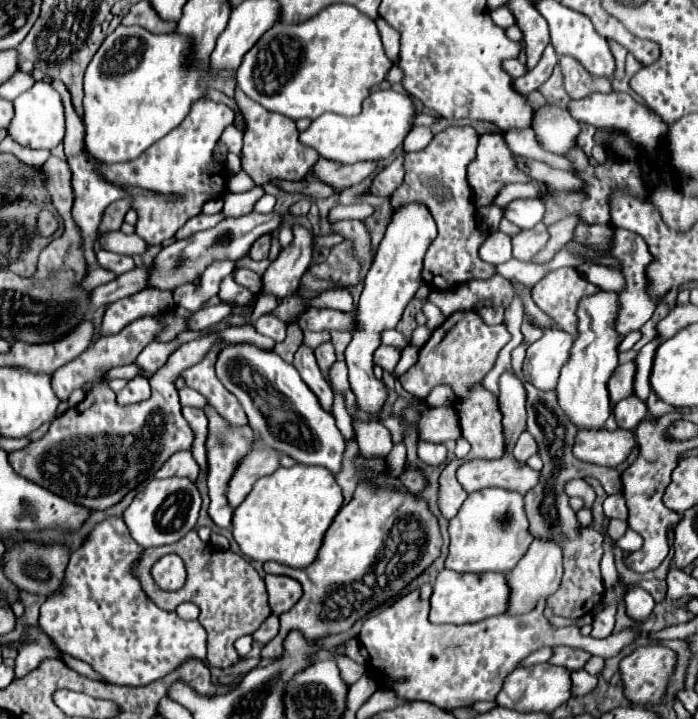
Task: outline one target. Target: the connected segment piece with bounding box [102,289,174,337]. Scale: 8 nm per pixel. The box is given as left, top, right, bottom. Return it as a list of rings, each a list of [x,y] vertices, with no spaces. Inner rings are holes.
[[[144,289],[136,295],[124,297],[108,307],[102,321],[102,337],[122,331],[128,323],[144,317],[146,313],[160,315],[164,311],[170,311],[172,307],[174,307],[172,293],[162,289]]]

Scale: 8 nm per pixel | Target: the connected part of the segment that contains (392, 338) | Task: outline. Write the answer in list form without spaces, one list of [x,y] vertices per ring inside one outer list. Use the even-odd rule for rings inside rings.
[[[390,329],[390,331],[382,333],[382,343],[390,345],[390,347],[396,347],[396,349],[404,349],[408,345],[408,339],[400,331]]]

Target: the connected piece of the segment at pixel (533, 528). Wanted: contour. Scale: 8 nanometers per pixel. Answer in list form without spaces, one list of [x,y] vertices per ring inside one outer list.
[[[522,342],[520,347],[514,349],[512,369],[522,379],[524,389],[526,389],[526,415],[528,415],[526,431],[536,439],[536,443],[538,443],[538,455],[542,457],[544,467],[540,471],[538,485],[534,485],[524,495],[524,505],[526,505],[526,515],[530,519],[530,533],[534,537],[556,539],[560,543],[560,547],[564,549],[564,577],[562,577],[562,585],[548,599],[548,607],[554,609],[554,613],[560,615],[560,617],[578,619],[578,617],[590,613],[592,607],[604,595],[604,583],[602,583],[602,577],[600,577],[602,535],[598,531],[594,531],[592,527],[584,527],[580,531],[576,513],[568,505],[568,495],[564,493],[564,485],[570,479],[596,477],[602,483],[607,495],[613,495],[621,491],[621,473],[610,467],[600,467],[600,465],[584,463],[584,461],[580,461],[580,459],[574,457],[572,445],[574,445],[574,437],[578,433],[578,427],[572,425],[572,421],[568,421],[568,417],[560,409],[556,393],[554,391],[540,391],[534,385],[528,385],[524,381],[522,365],[528,347],[528,344]]]

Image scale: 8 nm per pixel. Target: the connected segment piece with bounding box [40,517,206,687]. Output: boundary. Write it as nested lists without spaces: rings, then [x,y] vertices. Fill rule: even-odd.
[[[108,517],[108,519],[100,521],[100,523],[86,535],[84,543],[72,553],[70,563],[68,563],[68,569],[66,569],[66,579],[64,579],[62,591],[60,591],[60,593],[54,593],[52,597],[48,597],[48,599],[42,603],[42,607],[40,607],[40,627],[42,627],[44,633],[48,633],[50,641],[52,641],[60,651],[64,651],[64,653],[68,653],[68,655],[72,655],[72,657],[76,657],[76,659],[88,663],[96,673],[100,673],[100,675],[104,677],[106,683],[112,683],[112,685],[134,685],[134,687],[138,687],[138,685],[148,685],[148,683],[152,683],[152,681],[162,679],[164,675],[168,675],[172,669],[176,669],[176,667],[178,667],[182,661],[186,661],[188,657],[198,657],[198,659],[202,659],[202,661],[206,659],[206,631],[204,631],[204,627],[202,627],[198,621],[182,621],[176,613],[168,613],[168,611],[160,609],[150,597],[146,597],[146,593],[144,593],[144,589],[142,589],[142,585],[140,585],[140,579],[134,575],[134,567],[138,565],[138,561],[140,561],[140,557],[142,557],[142,551],[144,551],[144,549],[130,537],[128,527],[124,525],[122,517]]]

